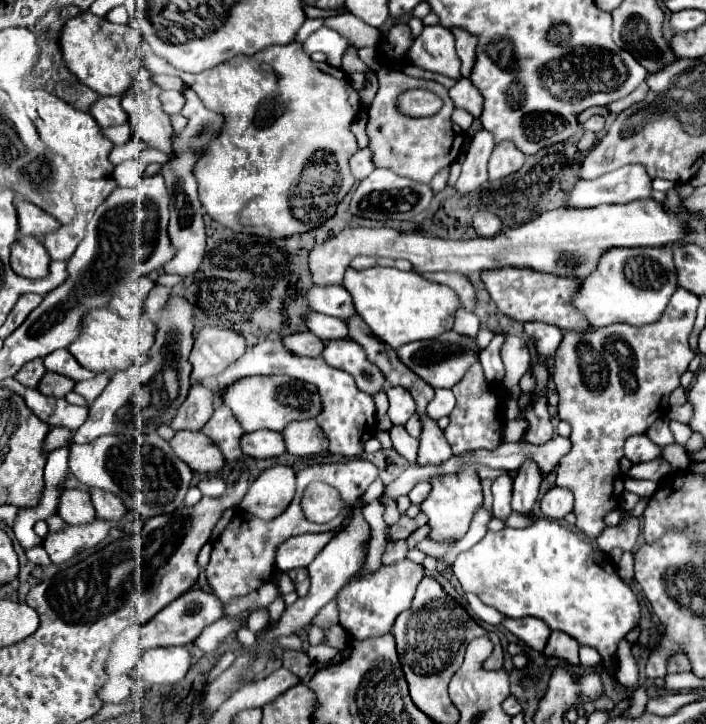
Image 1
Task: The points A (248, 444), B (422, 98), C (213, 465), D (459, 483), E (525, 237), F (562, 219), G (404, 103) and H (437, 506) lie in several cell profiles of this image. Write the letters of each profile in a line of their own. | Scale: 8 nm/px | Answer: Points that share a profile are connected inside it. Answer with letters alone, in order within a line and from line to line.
A
B G
C
D H
E F

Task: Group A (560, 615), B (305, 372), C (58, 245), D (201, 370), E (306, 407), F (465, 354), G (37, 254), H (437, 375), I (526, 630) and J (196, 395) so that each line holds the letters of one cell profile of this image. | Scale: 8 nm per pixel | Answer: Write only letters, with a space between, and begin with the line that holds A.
A
B
C
D
E
F H
G
I
J

